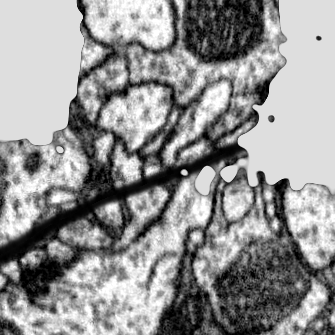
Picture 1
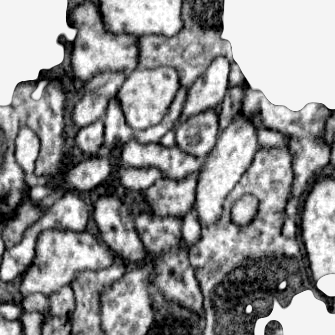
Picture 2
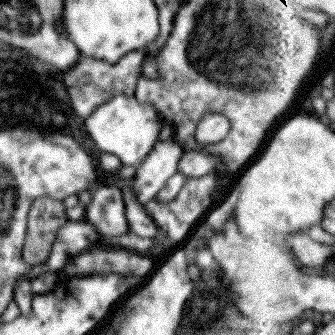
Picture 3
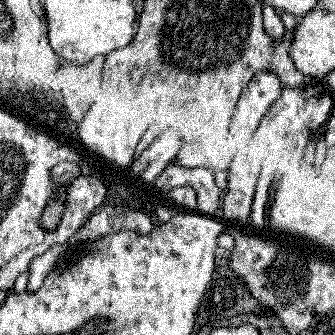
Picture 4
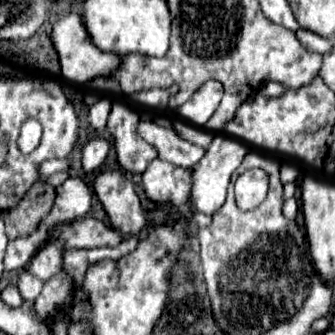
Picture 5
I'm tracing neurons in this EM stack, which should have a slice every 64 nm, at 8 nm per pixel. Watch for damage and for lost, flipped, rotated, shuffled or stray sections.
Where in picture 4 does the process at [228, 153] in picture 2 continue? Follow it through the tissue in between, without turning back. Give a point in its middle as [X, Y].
[121, 305]

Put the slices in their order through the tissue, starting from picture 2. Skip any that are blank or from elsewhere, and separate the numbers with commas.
2, 5, 1, 4, 3

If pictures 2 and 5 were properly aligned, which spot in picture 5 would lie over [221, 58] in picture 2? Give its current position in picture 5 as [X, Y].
[216, 77]

